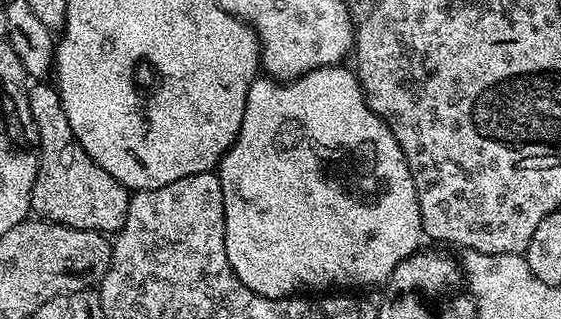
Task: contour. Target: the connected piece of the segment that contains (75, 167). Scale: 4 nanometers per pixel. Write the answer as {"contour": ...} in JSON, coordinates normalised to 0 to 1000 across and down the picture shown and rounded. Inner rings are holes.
{"contour":[[[61,257],[52,279],[53,342],[68,398],[71,467],[68,542],[53,624],[55,655],[70,680],[93,690],[98,702],[209,734],[225,693],[234,605],[139,455],[128,395],[121,395],[121,357],[114,357],[102,273],[89,257]]]}

